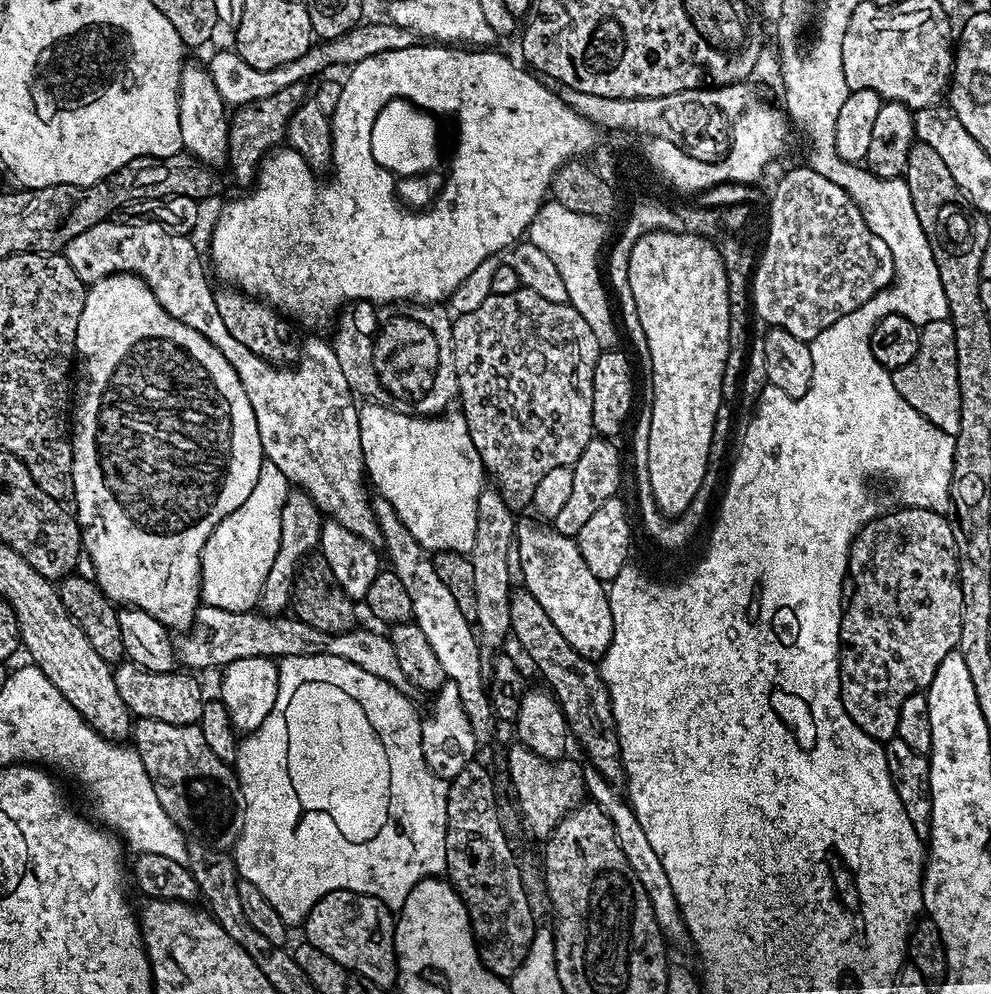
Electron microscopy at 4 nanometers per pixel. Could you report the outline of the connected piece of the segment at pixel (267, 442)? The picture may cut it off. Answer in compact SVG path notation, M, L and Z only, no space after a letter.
M112 218L98 222L98 226L90 226L90 230L78 234L78 238L71 240L64 248L62 255L68 259L70 266L74 266L74 274L82 278L85 286L97 284L107 276L121 274L138 276L144 280L154 298L162 302L162 310L166 310L170 318L178 318L178 322L186 322L190 330L198 330L198 334L218 346L218 350L222 350L222 358L226 358L226 362L234 366L234 374L238 374L242 390L246 390L246 398L250 398L250 406L254 406L254 418L258 422L265 461L278 466L278 470L286 474L289 485L305 492L325 517L346 526L346 530L358 534L373 546L379 545L380 527L376 515L372 513L372 500L364 493L366 469L360 441L360 409L352 388L346 382L346 374L342 374L342 366L338 366L338 358L331 343L327 339L319 340L316 334L312 334L305 342L304 352L302 348L302 355L295 366L267 364L265 360L258 358L258 354L254 354L254 350L246 350L246 346L235 340L230 335L230 330L226 330L226 322L222 322L218 306L214 306L214 288L213 285L208 285L200 252L191 244L193 241L189 237L174 234L161 224L149 220L123 222L124 224L115 224L116 222Z

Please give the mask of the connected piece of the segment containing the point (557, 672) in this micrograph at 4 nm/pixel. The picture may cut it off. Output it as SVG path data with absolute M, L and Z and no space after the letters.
M525 590L513 591L510 600L510 636L520 643L520 648L532 659L540 671L568 723L571 739L580 743L587 763L598 770L608 783L616 786L624 780L624 763L620 760L620 739L612 713L608 688L600 676L600 668L570 646L562 633L550 622L549 615L538 604L533 594Z

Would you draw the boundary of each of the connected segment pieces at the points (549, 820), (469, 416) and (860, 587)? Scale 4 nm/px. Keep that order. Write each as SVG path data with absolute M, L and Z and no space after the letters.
M516 742L513 745L508 752L508 772L512 775L512 788L520 803L520 812L534 835L547 838L562 817L579 808L585 799L581 765L576 765L569 758L543 760L538 758L538 754L528 751L525 744Z
M521 286L514 290L514 294L491 295L478 306L478 310L470 310L470 314L456 316L452 322L452 353L454 354L454 370L456 371L456 391L458 404L462 409L462 415L470 438L480 455L480 461L484 463L485 473L490 477L491 483L500 493L502 502L513 510L527 509L531 505L534 490L538 487L538 481L550 470L567 468L576 463L577 458L586 450L586 446L594 439L592 426L592 391L594 390L594 362L598 362L602 349L598 346L598 338L594 338L594 330L590 330L590 322L578 314L571 304L562 302L550 302L542 298L542 294L534 294L534 290Z
M897 507L897 512L888 512L877 515L862 531L852 540L848 551L848 574L850 581L850 595L842 608L840 618L840 697L842 706L846 706L846 714L870 738L887 742L896 736L898 730L898 714L902 710L902 702L906 698L917 695L921 690L927 690L930 682L934 682L934 674L938 674L938 666L942 666L942 658L946 654L957 651L960 647L962 634L962 590L956 574L956 547L954 546L954 530L952 521L943 512L935 512L929 508Z

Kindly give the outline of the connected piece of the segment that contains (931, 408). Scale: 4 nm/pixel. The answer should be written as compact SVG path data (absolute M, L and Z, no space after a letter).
M929 319L927 323L921 325L920 328L920 342L918 344L918 350L914 356L906 365L898 367L891 371L892 381L894 382L894 388L898 390L898 394L901 394L903 400L910 406L913 406L914 410L918 410L924 418L926 418L932 425L938 426L944 433L950 433L955 435L958 432L959 423L961 421L961 391L958 390L958 374L957 374L957 347L954 343L954 328L952 322L947 319Z

